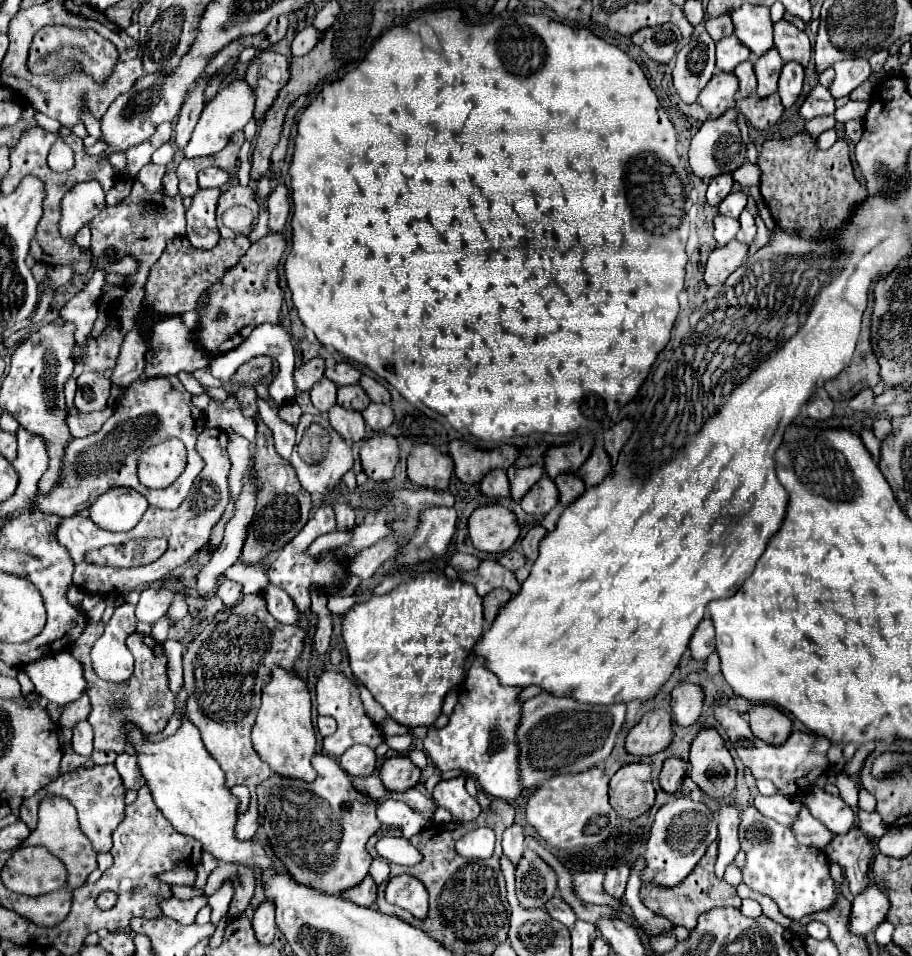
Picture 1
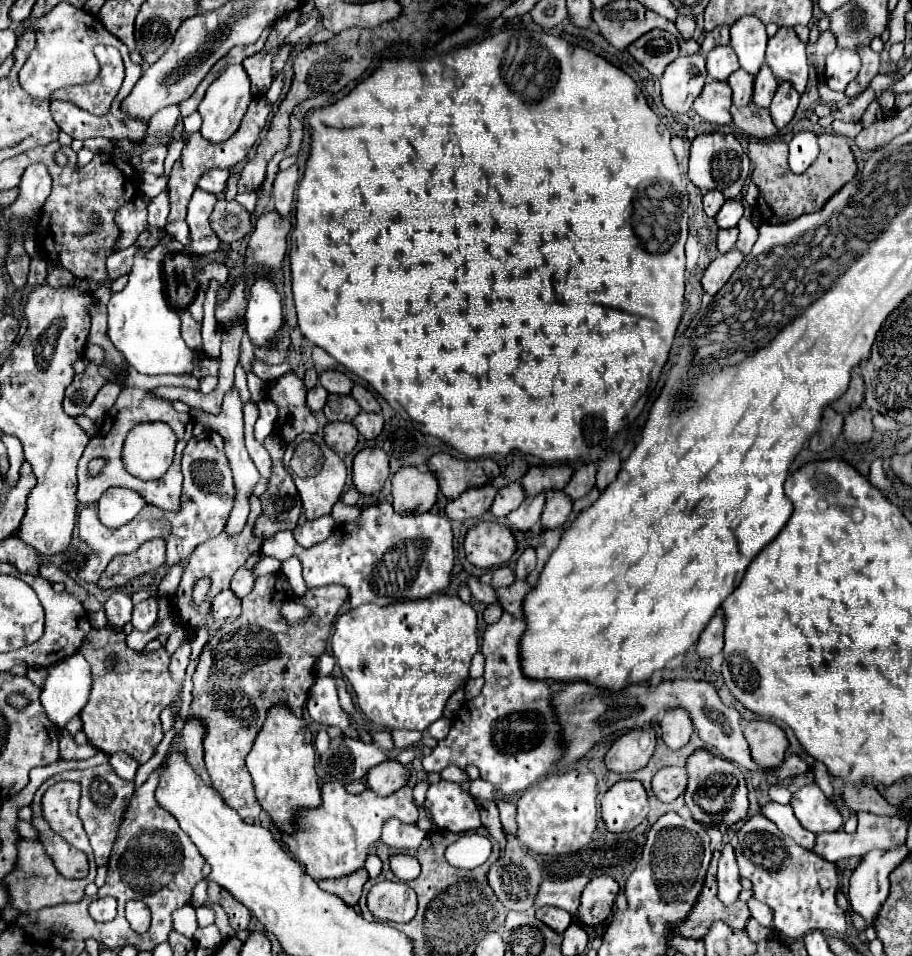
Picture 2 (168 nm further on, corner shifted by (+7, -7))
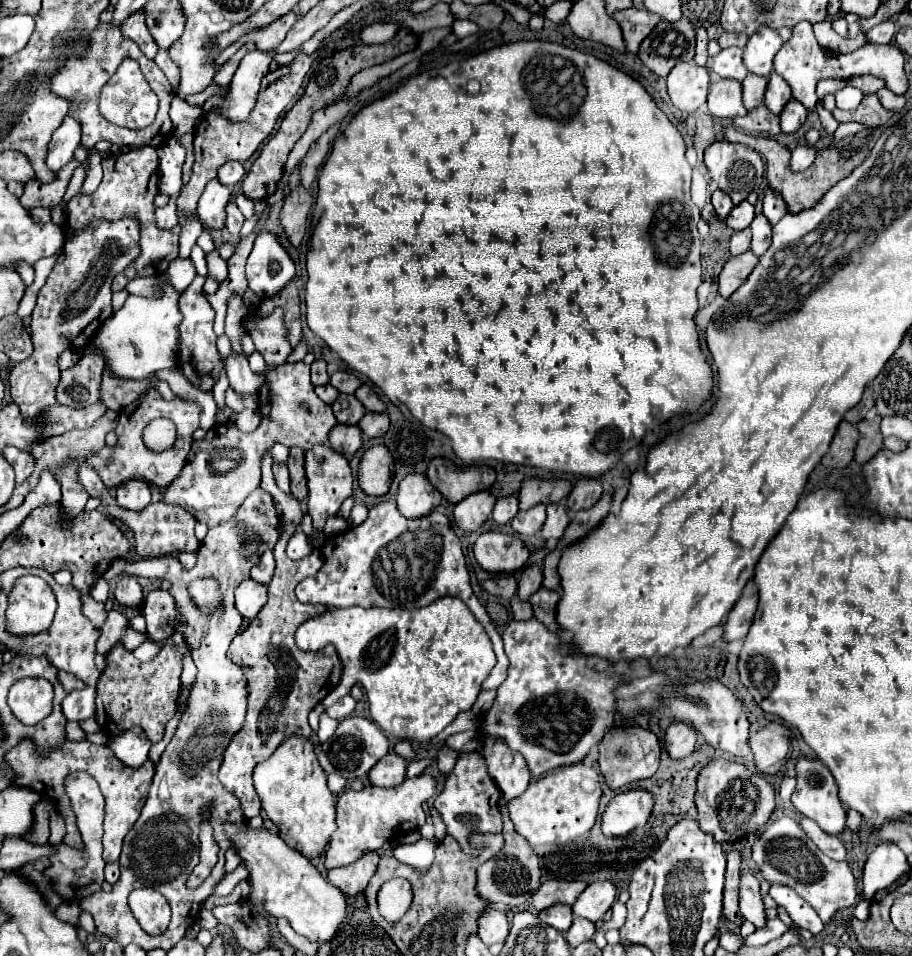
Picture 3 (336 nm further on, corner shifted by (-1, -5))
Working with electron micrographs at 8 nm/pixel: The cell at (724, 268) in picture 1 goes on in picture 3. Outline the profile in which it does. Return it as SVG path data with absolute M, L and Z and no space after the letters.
M745 251L739 257L731 257L725 263L723 271L719 273L719 293L727 299L747 279L747 275L753 271L757 261L759 257L753 255L751 251Z

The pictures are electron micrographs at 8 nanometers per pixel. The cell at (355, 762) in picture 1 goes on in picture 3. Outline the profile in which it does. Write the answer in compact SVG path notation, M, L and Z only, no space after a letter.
M353 715L343 719L337 725L335 735L327 743L319 743L315 747L315 753L319 757L323 771L325 773L337 773L337 775L345 777L347 781L367 777L369 769L383 755L387 755L387 751L389 751L389 747L387 747L387 737L383 735L383 731L373 721L369 721L367 717L353 717Z

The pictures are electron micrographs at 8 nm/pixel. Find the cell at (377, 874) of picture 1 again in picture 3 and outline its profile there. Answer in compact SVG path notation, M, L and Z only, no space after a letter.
M421 839L413 845L399 845L391 849L391 857L395 857L401 863L417 865L417 869L427 869L433 863L433 851L437 847L435 839Z

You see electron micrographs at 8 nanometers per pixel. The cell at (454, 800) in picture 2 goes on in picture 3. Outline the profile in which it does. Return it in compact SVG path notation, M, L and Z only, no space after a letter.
M463 753L457 759L455 769L445 777L443 791L435 799L435 809L441 813L447 833L459 843L467 841L469 833L501 833L503 821L499 813L501 791L487 773L485 759L479 753Z

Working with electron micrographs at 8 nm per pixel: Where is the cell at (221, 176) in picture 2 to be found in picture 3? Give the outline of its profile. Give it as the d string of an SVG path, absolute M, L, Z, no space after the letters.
M229 161L229 163L225 163L225 165L219 167L217 179L219 179L223 185L233 187L235 183L239 183L239 181L243 179L243 175L245 175L243 163L239 163L239 161Z

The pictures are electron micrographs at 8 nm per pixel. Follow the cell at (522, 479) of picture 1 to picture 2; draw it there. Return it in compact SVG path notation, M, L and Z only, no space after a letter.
M511 483L503 489L497 491L497 497L491 505L491 513L495 517L505 517L509 515L513 509L517 509L517 505L521 505L521 501L525 499L525 491L521 489L519 483Z

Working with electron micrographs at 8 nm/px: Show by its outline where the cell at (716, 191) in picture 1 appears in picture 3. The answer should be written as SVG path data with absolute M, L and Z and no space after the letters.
M715 191L713 193L713 207L715 207L715 213L719 219L727 219L729 211L733 209L731 197L725 191Z

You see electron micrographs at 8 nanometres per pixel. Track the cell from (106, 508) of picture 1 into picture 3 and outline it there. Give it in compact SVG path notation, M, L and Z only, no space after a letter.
M131 479L117 487L117 503L129 511L141 511L151 503L151 491L145 481Z

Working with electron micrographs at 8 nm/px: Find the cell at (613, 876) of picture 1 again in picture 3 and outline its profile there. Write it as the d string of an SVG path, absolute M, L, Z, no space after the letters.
M609 879L595 881L575 901L573 915L597 923L607 915L615 897L617 897L617 887L613 881L609 881Z

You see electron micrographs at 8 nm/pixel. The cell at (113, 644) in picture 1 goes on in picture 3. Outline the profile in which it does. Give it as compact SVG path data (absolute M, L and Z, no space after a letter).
M121 577L115 587L115 599L125 607L139 607L143 603L143 589L137 577Z

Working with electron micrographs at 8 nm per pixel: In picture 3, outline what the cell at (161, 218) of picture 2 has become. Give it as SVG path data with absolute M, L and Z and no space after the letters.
M169 139L163 147L157 149L157 155L159 155L159 189L167 197L173 197L183 187L183 163L187 149L177 139Z

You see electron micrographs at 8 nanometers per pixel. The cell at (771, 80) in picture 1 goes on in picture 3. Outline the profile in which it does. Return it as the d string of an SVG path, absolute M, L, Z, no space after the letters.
M771 73L769 85L767 85L767 91L765 91L765 105L767 105L767 109L779 115L789 99L791 99L789 85L777 73Z

